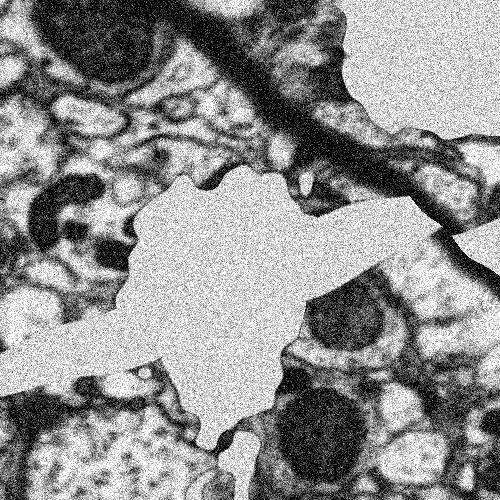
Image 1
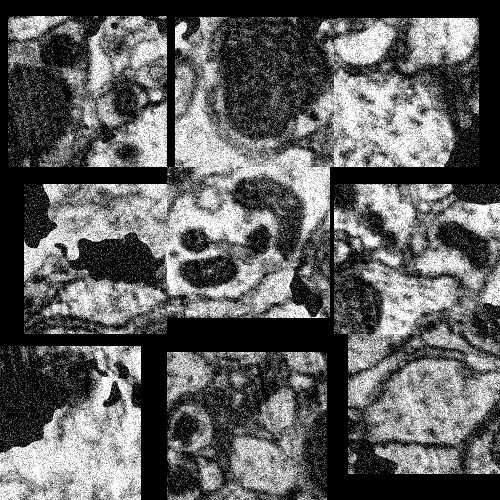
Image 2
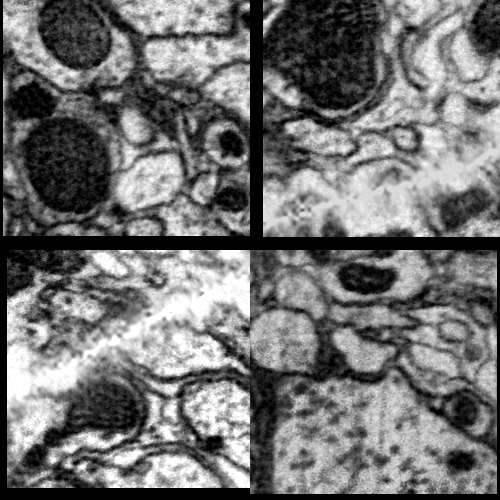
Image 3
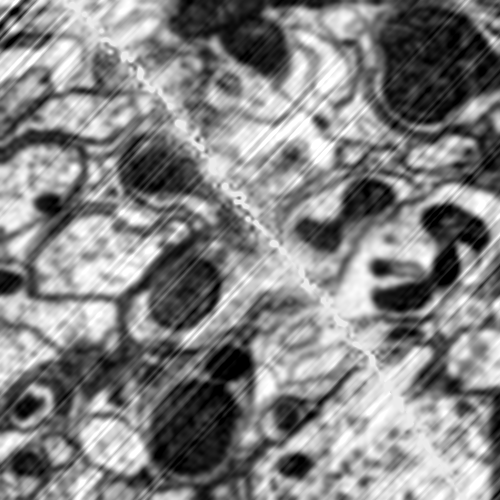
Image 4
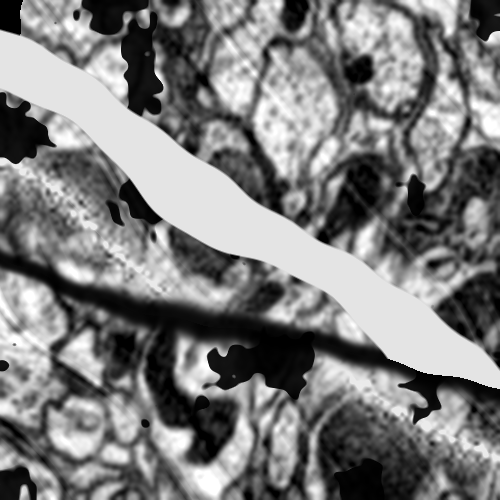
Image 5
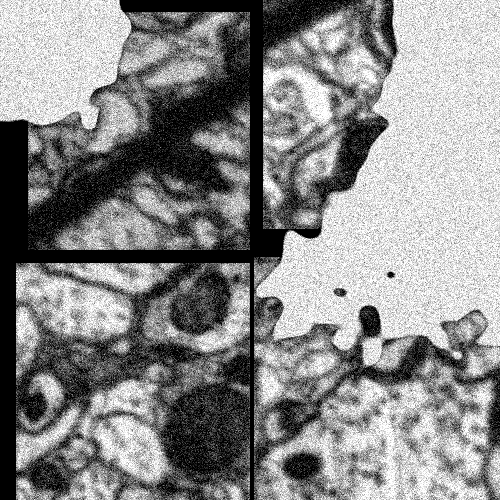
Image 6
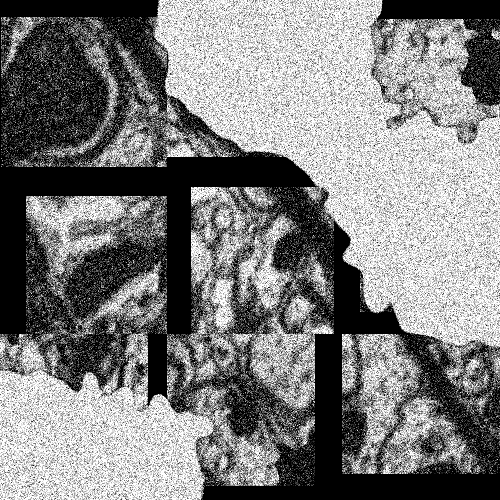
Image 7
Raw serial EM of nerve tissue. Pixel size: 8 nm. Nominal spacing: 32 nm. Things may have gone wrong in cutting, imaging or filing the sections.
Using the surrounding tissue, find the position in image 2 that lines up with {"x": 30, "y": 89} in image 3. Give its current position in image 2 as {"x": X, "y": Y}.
{"x": 66, "y": 37}

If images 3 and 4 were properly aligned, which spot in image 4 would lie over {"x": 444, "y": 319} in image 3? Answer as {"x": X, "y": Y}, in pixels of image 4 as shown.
{"x": 310, "y": 322}

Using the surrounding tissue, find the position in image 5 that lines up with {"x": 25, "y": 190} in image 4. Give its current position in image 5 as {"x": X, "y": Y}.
{"x": 382, "y": 50}

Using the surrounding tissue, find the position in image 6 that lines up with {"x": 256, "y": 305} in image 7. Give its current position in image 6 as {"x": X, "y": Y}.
{"x": 215, "y": 185}

